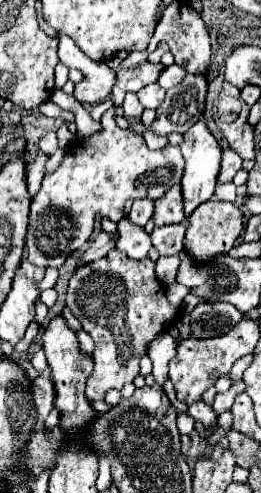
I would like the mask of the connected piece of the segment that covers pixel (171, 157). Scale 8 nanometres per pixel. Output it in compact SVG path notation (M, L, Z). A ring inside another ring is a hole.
M110 108L102 116L102 132L94 134L90 140L78 140L74 142L64 156L64 162L58 166L58 170L50 176L44 178L40 192L32 200L30 206L30 224L28 224L28 236L26 236L26 258L34 266L56 266L60 268L66 258L74 252L80 250L94 228L94 222L98 216L106 216L110 220L122 220L128 216L130 206L136 198L160 198L170 186L178 184L182 180L182 170L184 170L184 158L178 146L166 146L162 150L150 150L146 142L142 140L140 134L120 130L114 122L116 108Z

